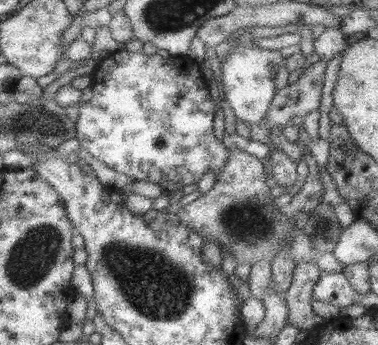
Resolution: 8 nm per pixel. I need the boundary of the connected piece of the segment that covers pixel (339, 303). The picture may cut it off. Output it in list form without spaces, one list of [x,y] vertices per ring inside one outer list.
[[[321,272],[313,286],[311,302],[315,299],[340,309],[351,305],[358,294],[341,272]]]

